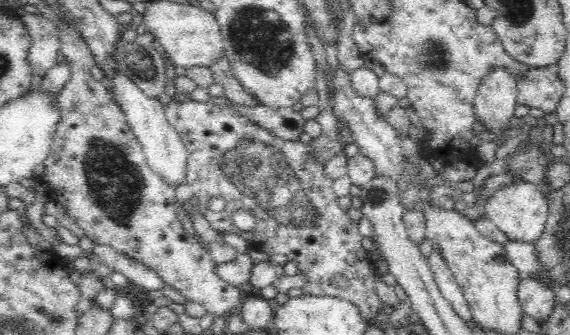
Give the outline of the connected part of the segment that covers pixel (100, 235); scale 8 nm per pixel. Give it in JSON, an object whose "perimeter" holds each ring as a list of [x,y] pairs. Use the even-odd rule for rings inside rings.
{"perimeter":[[[63,22],[57,25],[63,31],[60,52],[69,63],[71,78],[54,99],[58,120],[52,131],[51,151],[39,169],[41,179],[49,186],[48,199],[67,207],[67,213],[85,232],[84,237],[94,243],[114,247],[141,262],[147,269],[155,270],[159,280],[163,280],[163,285],[177,289],[181,295],[185,295],[187,301],[201,303],[214,317],[228,317],[232,309],[241,306],[240,290],[215,274],[216,263],[205,245],[197,236],[185,232],[177,213],[179,204],[175,197],[176,186],[167,183],[147,163],[146,154],[125,119],[123,110],[113,100],[108,84],[103,80],[95,81],[91,76],[89,67],[96,63],[87,42],[73,27]]]}

